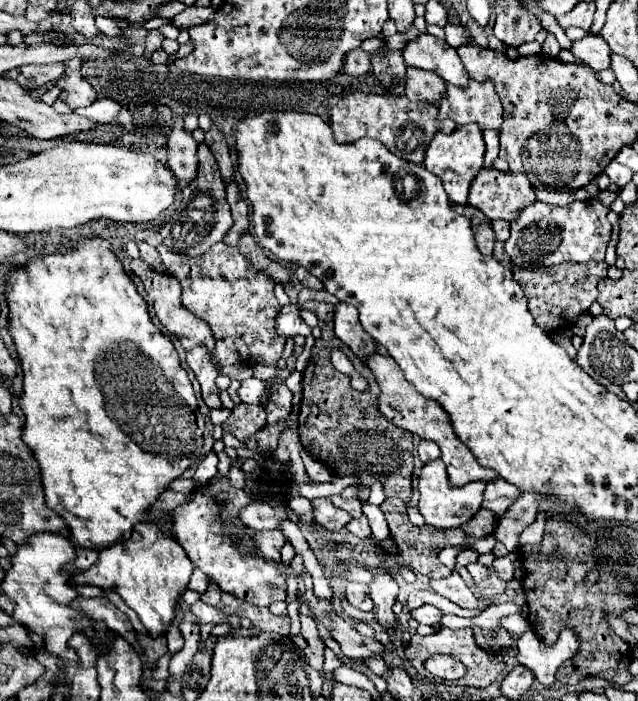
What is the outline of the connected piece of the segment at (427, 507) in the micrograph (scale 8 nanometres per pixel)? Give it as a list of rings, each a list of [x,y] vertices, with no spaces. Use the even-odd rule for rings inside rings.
[[[440,459],[426,463],[422,467],[420,481],[418,481],[418,489],[420,489],[418,511],[422,513],[426,525],[432,525],[436,529],[460,527],[460,525],[468,523],[474,517],[474,513],[480,509],[484,487],[486,485],[482,481],[474,481],[474,483],[468,483],[464,487],[450,487],[448,479],[446,479],[446,465]]]

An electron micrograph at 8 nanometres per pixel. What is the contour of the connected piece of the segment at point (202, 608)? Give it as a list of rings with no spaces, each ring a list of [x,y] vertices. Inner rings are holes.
[[[196,601],[194,605],[190,605],[190,613],[196,617],[196,625],[218,625],[218,623],[226,623],[226,615],[222,611],[218,611],[212,605],[206,605],[202,601]]]

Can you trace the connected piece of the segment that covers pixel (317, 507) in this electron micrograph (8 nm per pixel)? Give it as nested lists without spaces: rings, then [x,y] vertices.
[[[314,499],[312,505],[314,505],[316,525],[324,527],[326,531],[340,531],[352,519],[350,513],[346,513],[340,507],[334,507],[328,499]]]

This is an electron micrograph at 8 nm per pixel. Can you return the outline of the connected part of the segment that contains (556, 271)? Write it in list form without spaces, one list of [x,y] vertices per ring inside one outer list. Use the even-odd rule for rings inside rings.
[[[560,263],[548,269],[514,269],[514,279],[522,285],[524,293],[528,295],[528,307],[534,315],[536,323],[544,331],[562,329],[562,325],[570,325],[580,313],[588,311],[590,305],[596,301],[598,289],[596,285],[606,277],[608,265],[602,263]]]

